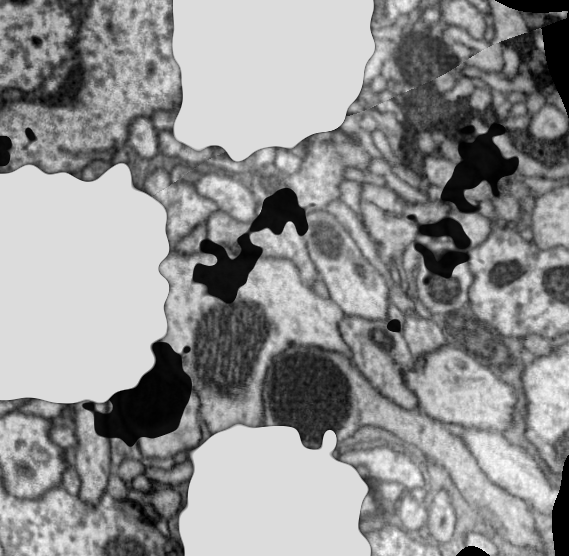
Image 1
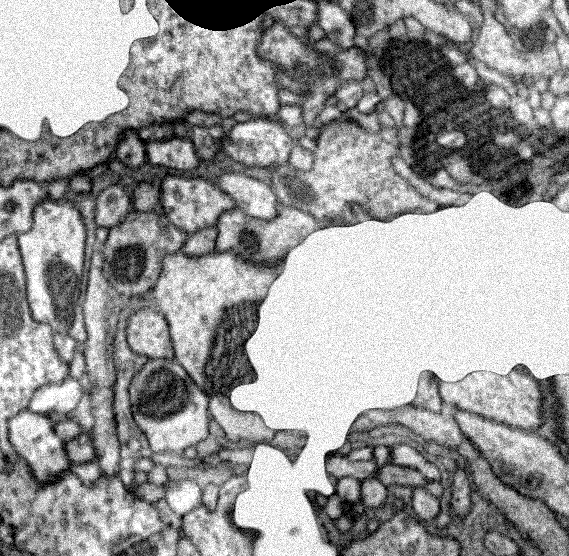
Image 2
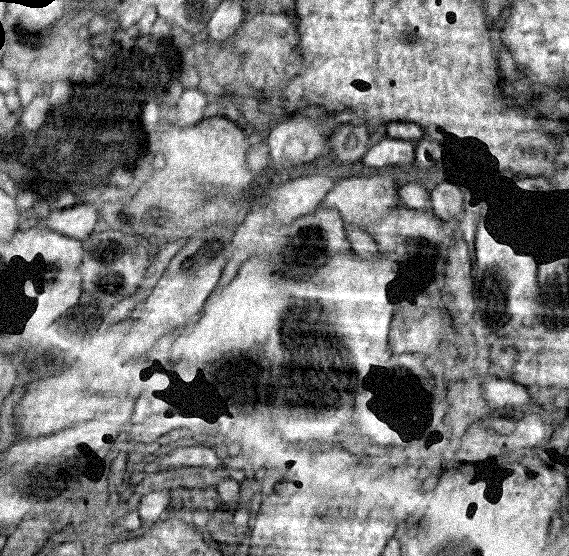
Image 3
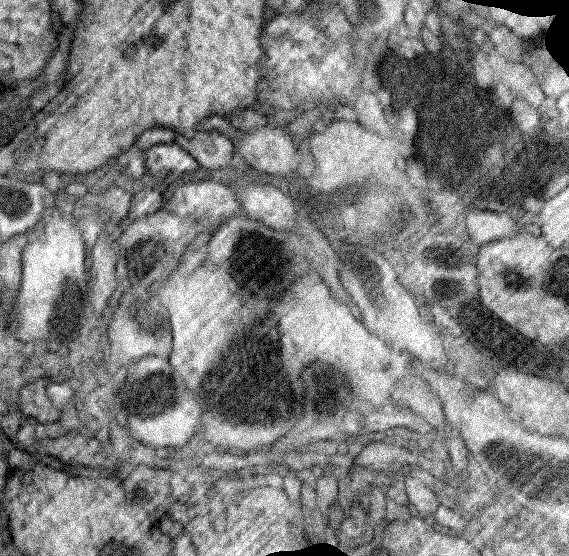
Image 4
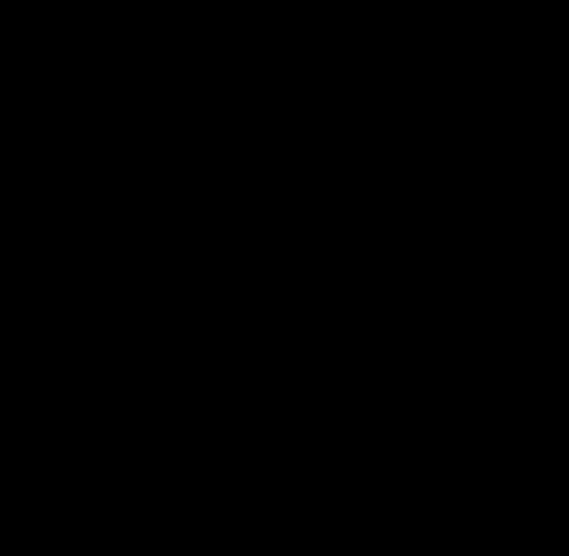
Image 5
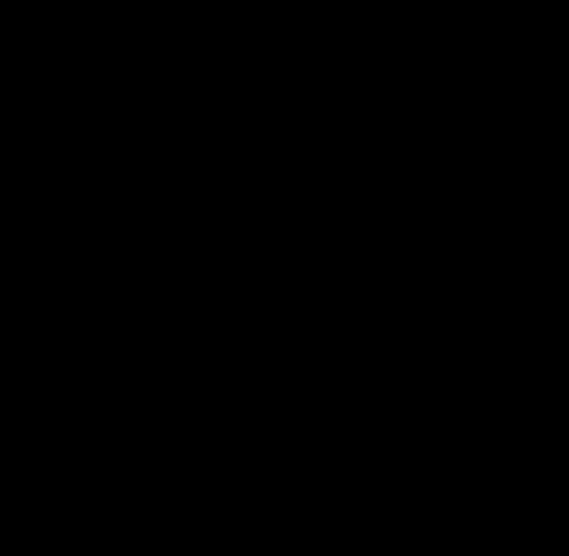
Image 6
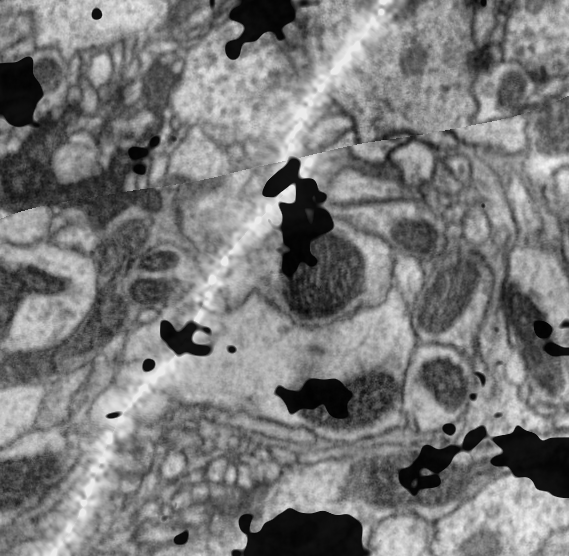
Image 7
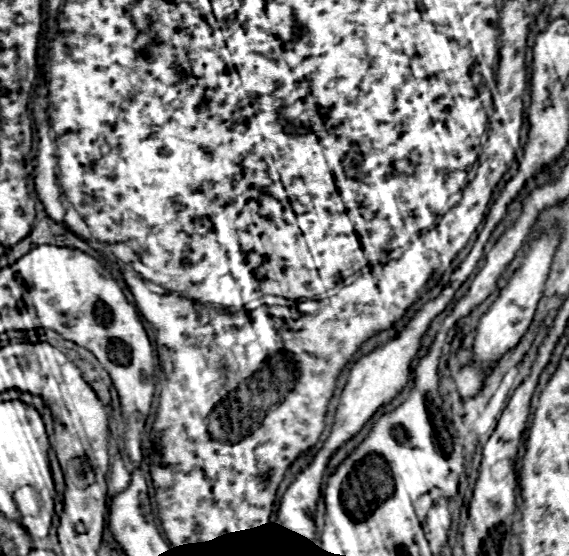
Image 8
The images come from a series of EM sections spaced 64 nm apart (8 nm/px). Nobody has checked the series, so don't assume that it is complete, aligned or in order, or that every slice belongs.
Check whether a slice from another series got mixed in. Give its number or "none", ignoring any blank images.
8

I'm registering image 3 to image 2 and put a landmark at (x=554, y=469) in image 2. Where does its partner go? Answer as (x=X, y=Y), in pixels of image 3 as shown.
(x=22, y=473)

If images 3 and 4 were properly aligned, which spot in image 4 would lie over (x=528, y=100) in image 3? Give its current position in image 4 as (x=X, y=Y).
(x=32, y=104)

